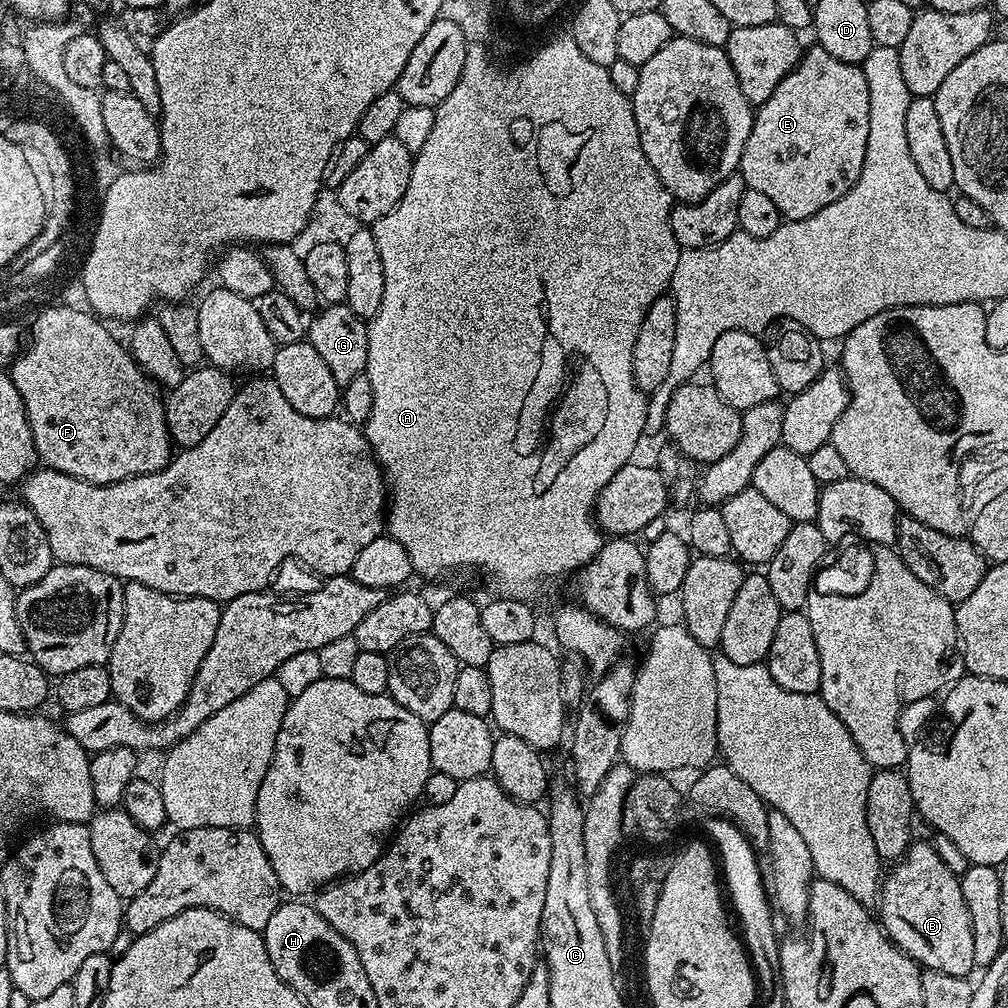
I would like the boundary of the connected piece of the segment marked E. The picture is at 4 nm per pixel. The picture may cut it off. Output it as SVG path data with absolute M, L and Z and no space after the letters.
M812 46L809 52L807 49L801 55L794 70L790 70L790 74L786 74L786 78L782 78L782 82L778 82L774 94L770 94L770 98L766 98L766 102L755 109L750 138L746 138L746 150L742 150L738 174L744 179L747 187L758 190L761 194L767 194L774 202L774 206L778 206L781 217L785 221L810 218L810 214L818 214L818 210L822 210L822 206L830 206L830 202L838 202L838 198L842 198L846 194L846 190L850 190L850 186L854 186L854 182L858 182L858 174L862 174L862 162L866 162L866 138L869 134L870 90L866 90L866 74L863 67L858 64L838 62L838 58L826 54L826 50Z

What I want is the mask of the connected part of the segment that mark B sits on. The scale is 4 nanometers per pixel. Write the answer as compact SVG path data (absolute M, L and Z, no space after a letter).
M913 842L899 860L887 869L880 885L880 899L878 901L878 919L880 927L892 940L897 948L906 953L911 960L916 961L921 969L933 968L942 974L967 977L968 971L976 968L974 962L974 930L970 926L970 910L966 906L966 898L962 898L960 877L955 876L938 858L934 846L930 842Z

